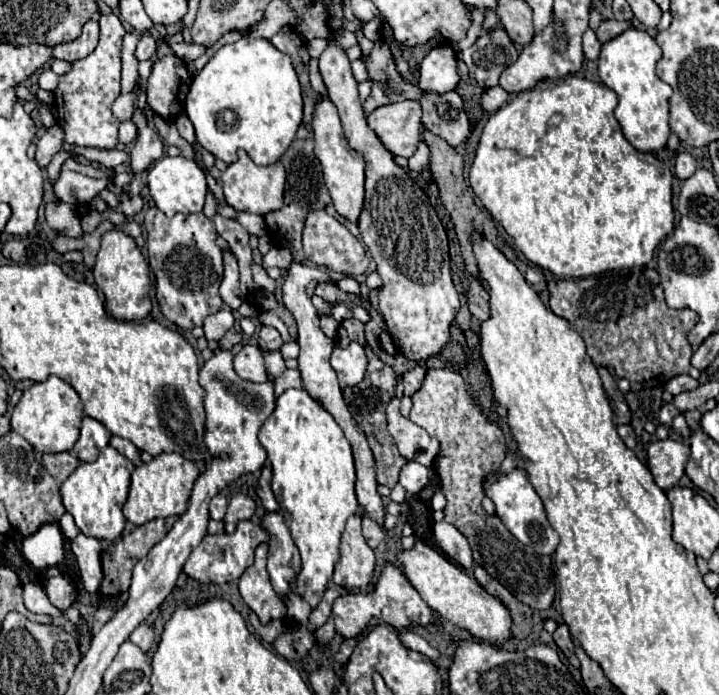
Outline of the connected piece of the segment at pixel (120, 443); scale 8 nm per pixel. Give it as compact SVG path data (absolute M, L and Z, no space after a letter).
M113 435L111 437L111 441L109 441L109 445L111 447L115 447L121 455L125 455L127 459L131 459L135 465L139 465L141 463L141 459L139 459L139 449L131 443L131 441L127 441L127 439L123 439L123 437L117 437L117 435Z

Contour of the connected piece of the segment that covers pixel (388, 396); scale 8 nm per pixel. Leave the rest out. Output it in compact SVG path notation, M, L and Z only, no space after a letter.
M365 343L365 351L367 351L367 359L369 359L369 373L359 385L355 385L351 389L345 389L343 397L345 397L345 403L347 403L353 419L359 423L359 427L367 435L367 441L369 441L371 451L373 451L375 461L377 461L377 481L391 489L391 487L397 485L399 471L407 463L407 459L401 457L401 453L397 451L397 445L395 445L393 437L387 433L387 421L385 421L385 407L395 397L395 383L397 381L395 381L393 369L387 367L367 343Z

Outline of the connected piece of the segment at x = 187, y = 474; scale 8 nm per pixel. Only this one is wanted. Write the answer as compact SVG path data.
M159 453L153 461L135 467L131 473L131 489L123 505L123 515L133 525L143 525L153 519L167 519L171 515L183 515L199 475L201 471L193 461L187 461L177 453Z

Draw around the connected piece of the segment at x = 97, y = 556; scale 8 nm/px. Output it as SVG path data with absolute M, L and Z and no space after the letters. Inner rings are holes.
M77 535L71 539L71 551L77 557L77 565L81 571L81 581L89 593L97 593L103 581L101 569L101 543L95 537Z

